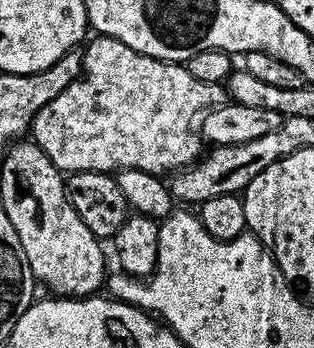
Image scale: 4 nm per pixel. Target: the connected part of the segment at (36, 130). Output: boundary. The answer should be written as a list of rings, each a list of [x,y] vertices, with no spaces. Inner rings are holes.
[[[97,36],[94,39],[94,42],[89,47],[84,47],[81,56],[81,73],[77,75],[76,80],[71,84],[67,84],[67,88],[63,88],[63,92],[59,92],[59,96],[55,96],[55,100],[51,100],[51,104],[44,106],[33,118],[33,125],[31,127],[32,141],[37,143],[37,147],[62,172],[72,172],[75,170],[79,172],[116,172],[139,168],[139,172],[151,172],[158,176],[165,176],[170,172],[182,170],[184,166],[192,166],[203,153],[203,139],[195,129],[195,123],[202,112],[208,111],[210,108],[226,101],[226,87],[215,82],[195,80],[195,76],[191,76],[191,72],[184,65],[176,62],[164,62],[151,56],[143,56],[139,52],[135,52],[135,48],[127,48],[127,44],[123,44],[114,38]]]

